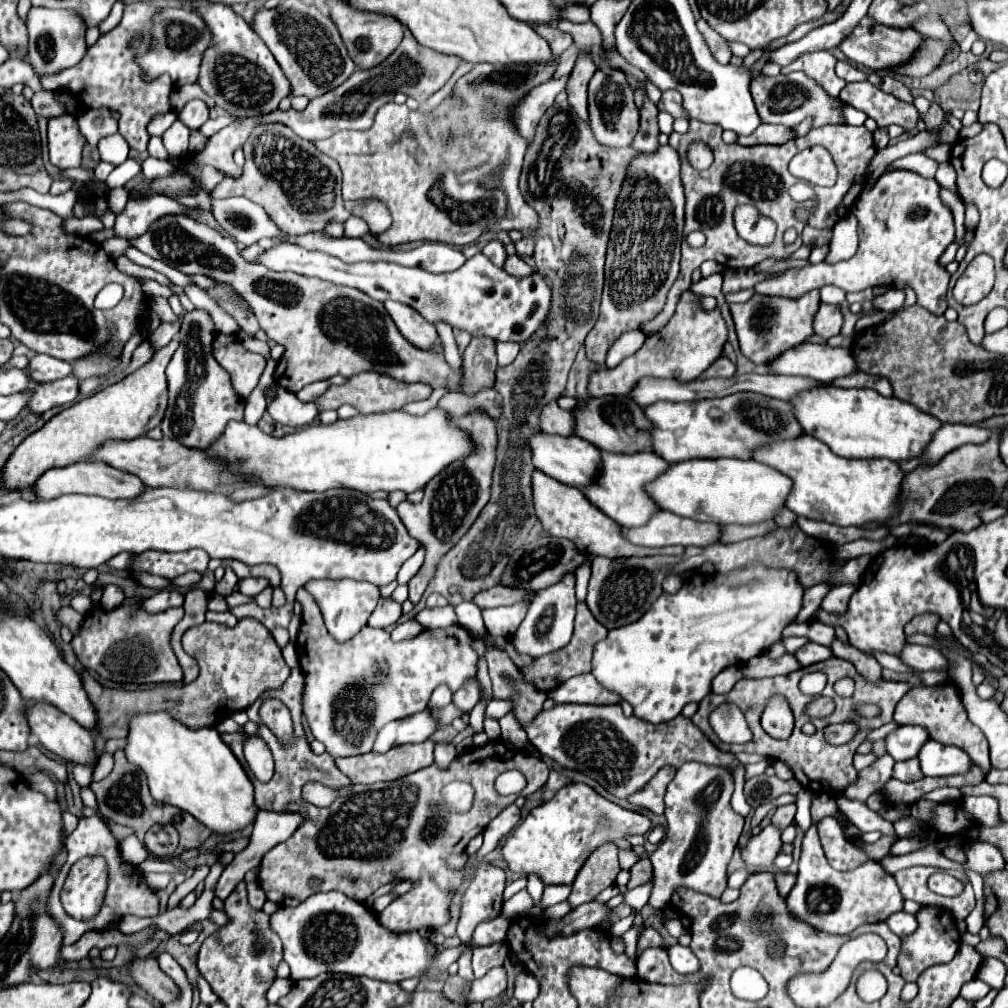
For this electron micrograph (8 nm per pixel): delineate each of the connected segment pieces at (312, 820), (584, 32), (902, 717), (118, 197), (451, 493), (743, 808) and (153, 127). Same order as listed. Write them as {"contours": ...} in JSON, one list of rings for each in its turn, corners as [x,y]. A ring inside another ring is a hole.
{"contours":[[[[293,668],[289,680],[285,682],[285,686],[281,686],[281,690],[269,692],[271,698],[281,700],[291,710],[293,724],[295,724],[295,736],[293,736],[293,742],[289,746],[281,746],[279,740],[275,738],[275,734],[261,722],[259,706],[263,702],[263,696],[257,702],[253,702],[253,706],[249,706],[249,712],[247,712],[249,720],[259,724],[259,736],[269,744],[269,748],[273,752],[273,758],[275,758],[275,774],[273,774],[273,778],[269,782],[259,782],[255,776],[249,776],[253,786],[255,786],[255,804],[259,808],[269,808],[269,810],[277,810],[277,812],[299,812],[305,818],[301,828],[289,840],[277,844],[273,850],[269,850],[263,856],[261,872],[259,872],[259,886],[265,890],[269,900],[273,900],[277,904],[281,900],[283,904],[297,906],[305,898],[315,894],[317,890],[319,892],[339,890],[343,894],[349,894],[349,898],[363,902],[379,886],[395,882],[395,880],[407,880],[407,882],[413,882],[413,888],[407,894],[395,898],[383,912],[379,912],[379,924],[383,928],[395,932],[395,934],[413,932],[413,930],[421,930],[421,928],[435,930],[435,928],[445,926],[449,922],[449,918],[451,918],[449,908],[451,908],[453,896],[457,892],[457,886],[461,886],[461,882],[463,882],[463,878],[467,874],[465,866],[461,870],[449,868],[447,858],[451,854],[461,854],[467,848],[469,840],[473,836],[481,834],[487,828],[487,824],[495,816],[499,816],[509,804],[513,804],[517,800],[517,796],[519,796],[519,794],[511,794],[511,796],[497,794],[493,790],[493,780],[505,770],[519,770],[527,778],[527,788],[523,790],[523,794],[529,796],[529,794],[537,792],[547,782],[547,776],[549,776],[547,764],[541,758],[525,754],[523,750],[507,748],[501,740],[491,740],[483,748],[467,748],[465,752],[455,756],[453,762],[447,768],[439,768],[437,764],[431,764],[431,766],[427,766],[423,770],[417,770],[417,772],[413,772],[409,776],[403,776],[399,780],[393,780],[393,782],[381,782],[381,784],[369,784],[369,786],[351,784],[351,780],[337,770],[333,758],[329,754],[321,754],[321,756],[313,754],[307,738],[305,738],[305,730],[303,730],[303,686],[305,686],[305,676],[303,676],[301,668]],[[475,754],[495,754],[495,756],[475,760]],[[307,780],[315,780],[315,782],[327,784],[331,788],[351,784],[353,792],[347,798],[335,800],[329,808],[317,808],[317,806],[313,806],[313,804],[309,804],[309,802],[305,802],[301,798],[301,786]],[[453,780],[463,780],[463,782],[469,782],[473,786],[475,800],[473,800],[471,810],[467,810],[467,812],[449,812],[449,806],[441,798],[441,790],[443,790],[445,784],[449,784]],[[349,874],[359,874],[361,880],[355,886],[351,886],[349,884]],[[313,878],[319,880],[317,886],[311,886]]],[[[559,20],[557,28],[571,34],[573,42],[579,50],[587,50],[591,52],[597,68],[603,68],[605,62],[601,58],[601,32],[597,30],[597,26],[593,26],[593,22],[585,22],[585,24],[575,24],[569,20]]],[[[945,684],[943,688],[927,688],[927,686],[917,686],[911,688],[897,704],[895,708],[895,722],[899,724],[917,724],[917,726],[925,726],[931,734],[933,740],[941,742],[941,744],[955,744],[961,746],[971,758],[973,762],[983,770],[983,774],[987,776],[991,772],[991,762],[989,762],[989,750],[987,750],[987,742],[985,736],[981,734],[981,730],[977,726],[973,726],[967,718],[965,706],[961,704],[961,694],[955,686]]],[[[115,188],[115,190],[111,190],[111,194],[109,194],[109,204],[111,204],[111,208],[113,208],[115,214],[119,214],[119,212],[125,208],[127,200],[129,200],[129,194],[127,194],[123,188]]],[[[473,410],[457,420],[463,428],[469,428],[469,434],[473,434],[473,440],[477,442],[477,454],[473,458],[463,458],[461,462],[455,462],[449,466],[449,470],[443,470],[429,486],[425,486],[425,496],[419,504],[403,502],[397,506],[397,514],[409,534],[419,540],[421,546],[427,548],[427,560],[421,566],[421,570],[415,574],[413,580],[409,580],[409,600],[417,604],[427,588],[427,582],[431,580],[435,572],[437,558],[457,542],[465,530],[475,522],[477,514],[489,500],[489,488],[491,488],[491,472],[495,464],[495,446],[497,446],[497,428],[495,420],[485,414],[483,410]]],[[[739,764],[739,766],[737,766],[737,770],[735,770],[735,788],[731,798],[731,806],[737,814],[746,818],[752,808],[747,803],[743,792],[743,784],[745,784],[745,776],[743,776],[745,772],[743,772],[743,770],[745,770],[745,766],[743,766],[743,764]]],[[[165,112],[165,114],[155,114],[149,124],[147,124],[147,132],[151,136],[163,136],[163,132],[177,120],[177,116],[173,112]]]]}

